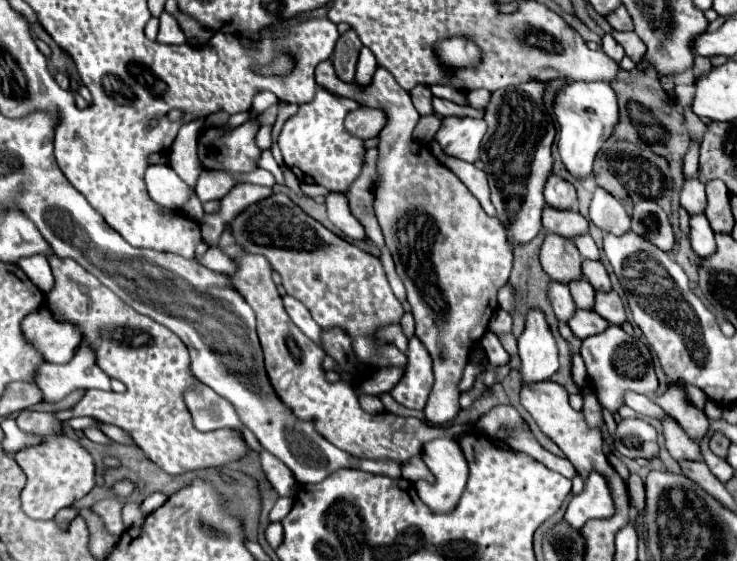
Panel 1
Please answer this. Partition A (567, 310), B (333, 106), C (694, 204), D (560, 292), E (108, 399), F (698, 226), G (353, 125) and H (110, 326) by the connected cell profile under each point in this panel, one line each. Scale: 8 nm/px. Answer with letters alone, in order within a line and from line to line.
A D
B
C
E H
F
G

